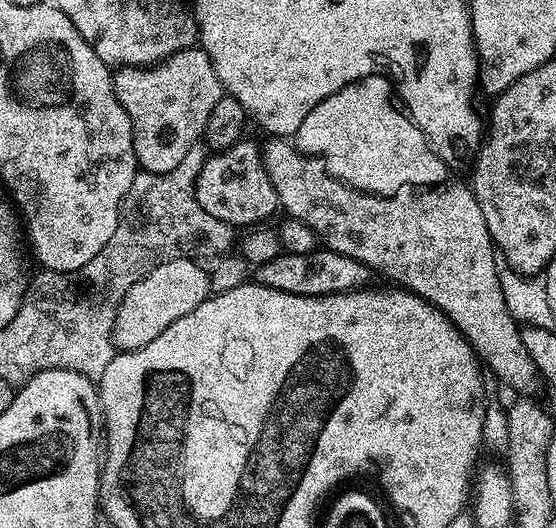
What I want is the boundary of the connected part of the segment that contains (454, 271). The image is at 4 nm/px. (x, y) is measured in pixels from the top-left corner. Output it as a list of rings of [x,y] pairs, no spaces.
[[[266,138],[266,141],[261,141],[262,162],[264,170],[268,170],[268,178],[272,182],[272,186],[276,190],[276,198],[278,199],[281,211],[285,213],[291,220],[299,220],[304,222],[304,226],[308,226],[314,231],[315,237],[319,241],[322,240],[327,249],[332,252],[339,252],[348,258],[356,258],[361,264],[365,264],[370,269],[371,273],[382,276],[387,276],[387,281],[393,282],[395,285],[401,286],[408,292],[414,292],[420,298],[424,298],[430,304],[434,304],[444,315],[446,315],[456,327],[462,331],[464,338],[473,346],[475,354],[478,355],[479,361],[487,369],[494,371],[494,376],[502,384],[507,384],[512,391],[518,392],[514,394],[534,394],[538,384],[540,385],[540,377],[536,370],[536,362],[532,362],[532,354],[528,354],[528,350],[522,341],[519,321],[514,319],[514,316],[508,310],[508,306],[504,302],[504,290],[500,286],[500,278],[496,270],[496,249],[493,240],[488,234],[488,226],[484,226],[484,214],[480,214],[480,206],[476,202],[473,191],[469,187],[466,188],[462,184],[454,184],[449,186],[439,187],[437,190],[418,190],[410,191],[403,190],[396,193],[394,196],[374,196],[366,192],[355,191],[349,185],[342,183],[335,177],[326,172],[326,168],[321,159],[315,158],[313,155],[300,153],[294,147],[293,143],[286,138]]]

